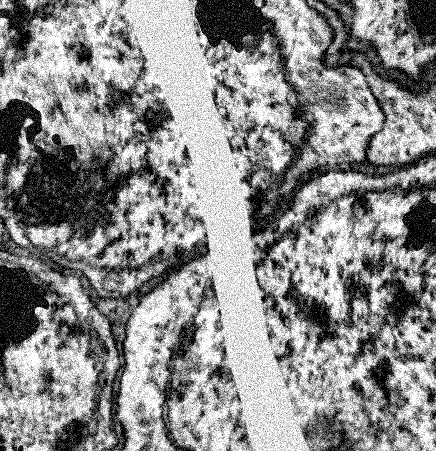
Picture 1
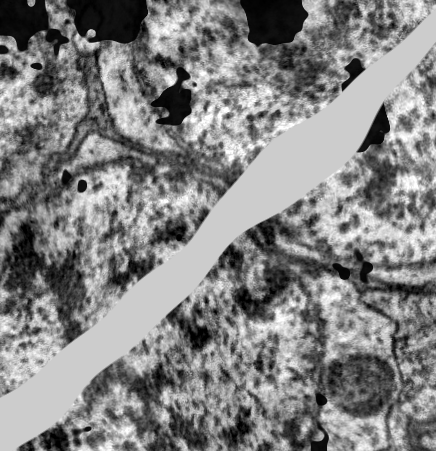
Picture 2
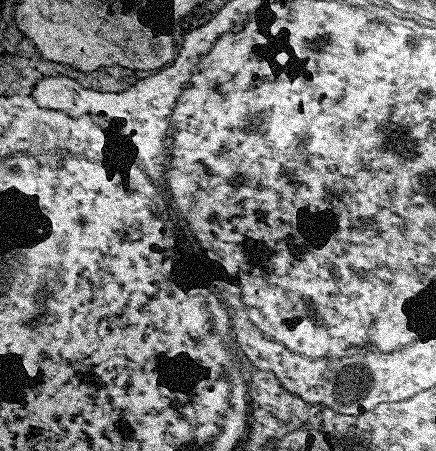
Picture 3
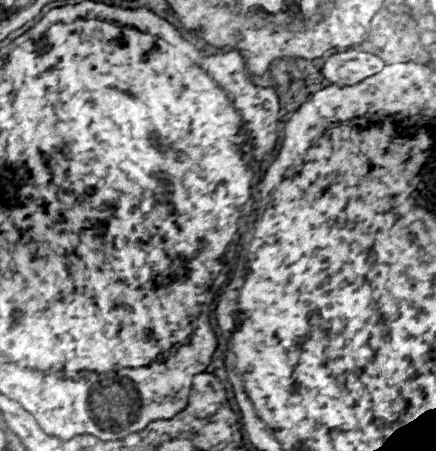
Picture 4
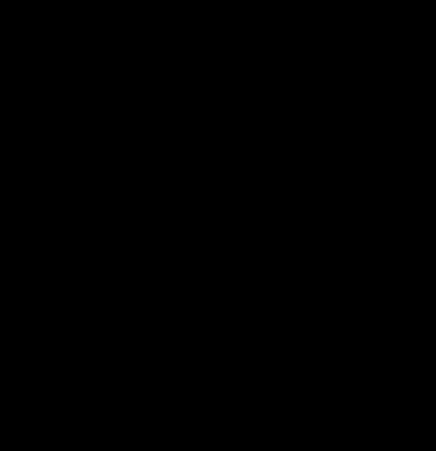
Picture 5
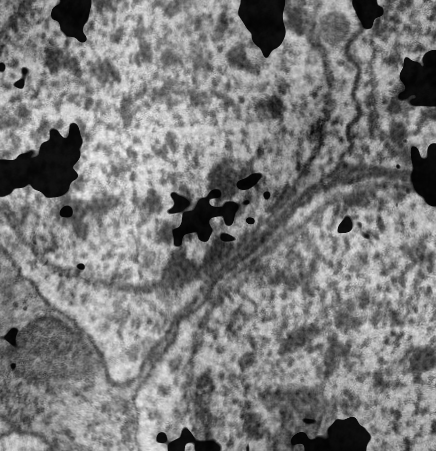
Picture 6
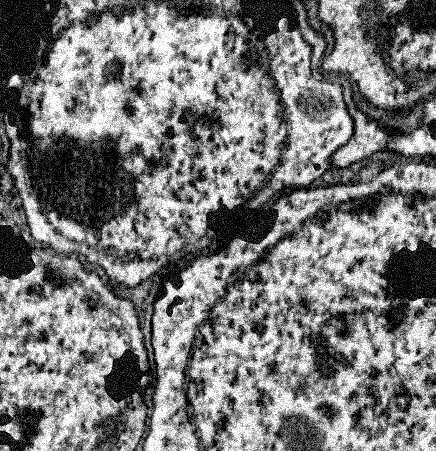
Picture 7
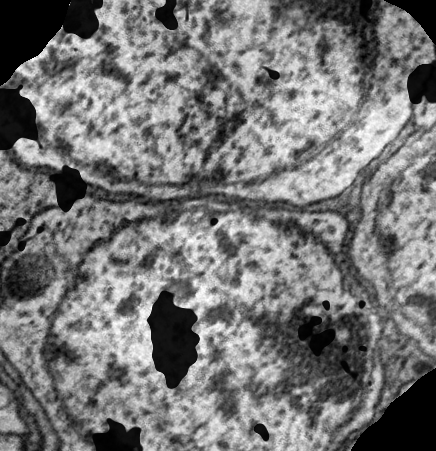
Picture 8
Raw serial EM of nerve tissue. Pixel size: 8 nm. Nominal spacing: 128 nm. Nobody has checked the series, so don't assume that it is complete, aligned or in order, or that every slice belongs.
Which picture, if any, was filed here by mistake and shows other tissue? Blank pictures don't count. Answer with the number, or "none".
none

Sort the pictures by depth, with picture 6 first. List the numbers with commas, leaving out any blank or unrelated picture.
6, 3, 4, 2, 8, 1, 7

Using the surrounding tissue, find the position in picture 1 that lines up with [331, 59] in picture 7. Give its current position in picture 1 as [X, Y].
[335, 55]

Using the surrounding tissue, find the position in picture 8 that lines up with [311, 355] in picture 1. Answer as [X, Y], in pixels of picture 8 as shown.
[246, 80]

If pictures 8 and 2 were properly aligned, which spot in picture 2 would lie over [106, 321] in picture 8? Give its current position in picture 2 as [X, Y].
[260, 380]

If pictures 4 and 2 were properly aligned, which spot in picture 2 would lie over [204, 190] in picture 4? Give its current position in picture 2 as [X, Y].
[151, 202]

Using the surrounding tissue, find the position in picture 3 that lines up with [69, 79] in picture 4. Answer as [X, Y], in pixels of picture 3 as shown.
[327, 57]

